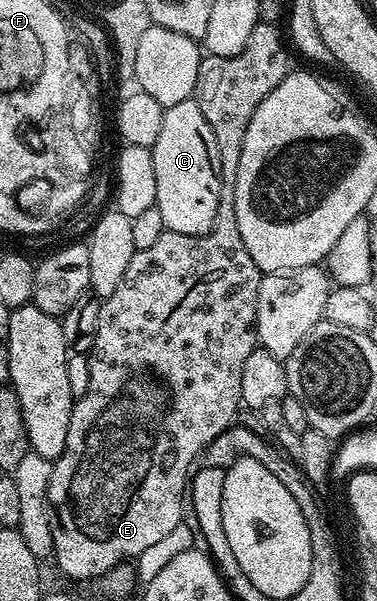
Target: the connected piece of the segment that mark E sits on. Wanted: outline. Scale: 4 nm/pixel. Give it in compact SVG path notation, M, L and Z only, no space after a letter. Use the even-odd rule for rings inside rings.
M261 21L253 29L253 33L249 33L249 41L245 45L245 49L241 49L241 53L237 53L233 57L217 57L216 55L204 54L199 60L199 68L197 69L197 85L195 86L194 100L197 109L201 109L205 121L209 121L209 129L213 129L213 141L217 141L217 157L219 158L219 177L222 179L221 197L217 205L217 217L213 229L207 235L182 235L181 233L173 233L165 230L161 233L161 237L157 237L157 241L149 249L141 249L133 253L133 261L129 261L129 265L125 268L125 274L121 276L121 285L117 285L116 291L107 299L102 300L99 304L99 316L97 317L97 333L95 340L89 352L89 389L81 398L74 400L71 408L71 416L69 417L69 433L65 437L65 449L59 454L58 459L54 460L51 465L51 476L49 477L49 489L47 490L47 505L53 512L54 522L57 529L53 533L53 545L55 553L53 563L59 566L59 571L63 575L68 575L71 579L92 579L98 580L107 571L113 570L115 567L126 564L128 561L135 561L145 549L156 544L157 541L163 540L177 525L184 522L183 503L185 507L185 496L189 491L189 472L192 470L191 462L195 458L197 460L204 454L206 448L219 434L230 428L236 422L237 416L241 411L243 398L241 397L241 365L245 365L245 357L249 357L249 353L253 353L253 349L257 345L257 336L255 333L255 318L257 317L257 293L259 292L259 281L261 272L259 266L253 261L253 257L249 257L249 249L245 249L245 241L241 241L241 229L237 229L237 217L235 216L235 182L237 181L237 165L241 165L241 145L245 145L245 129L249 129L249 121L253 121L253 113L257 113L257 105L261 105L261 101L265 101L265 97L269 97L269 93L273 93L273 89L277 89L277 85L281 85L281 81L285 81L285 77L292 70L293 64L287 56L289 52L288 44L285 42L285 35L282 30L279 31L273 24L267 21Z

